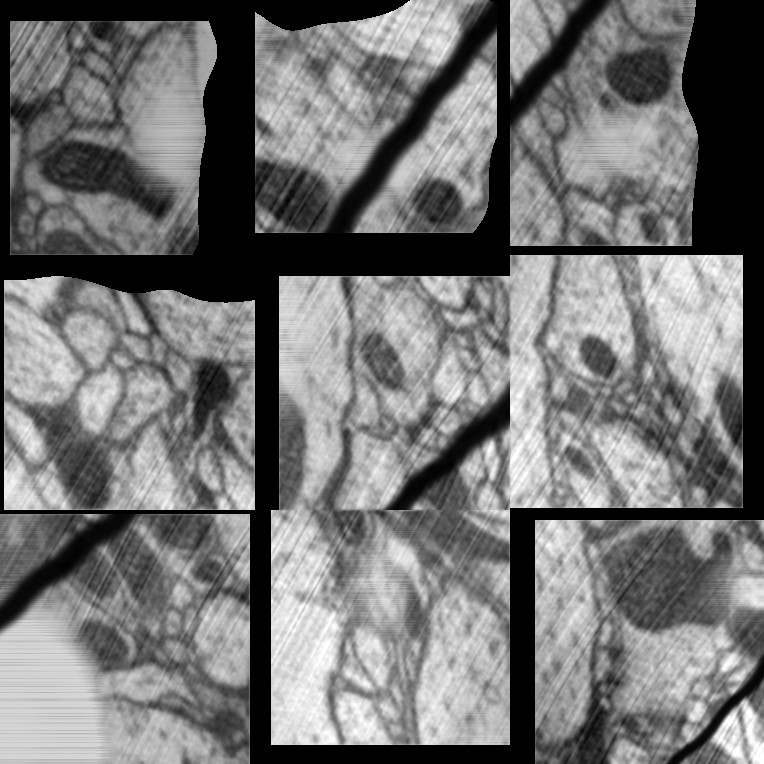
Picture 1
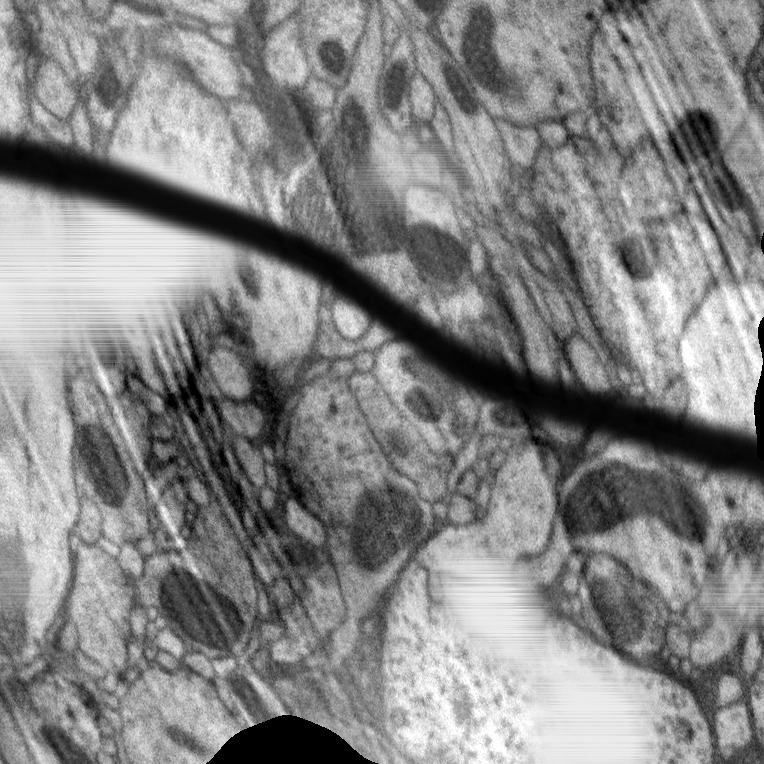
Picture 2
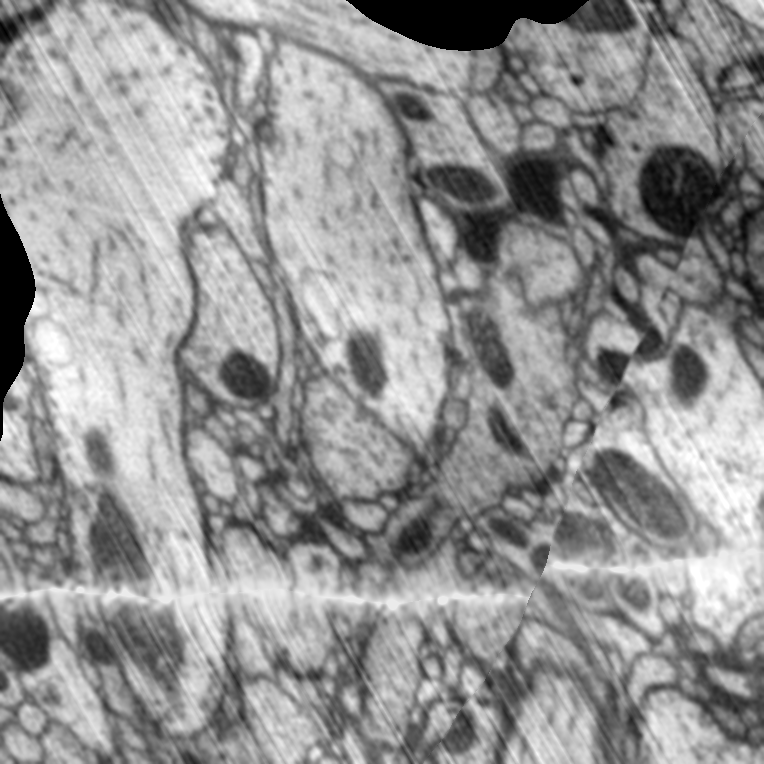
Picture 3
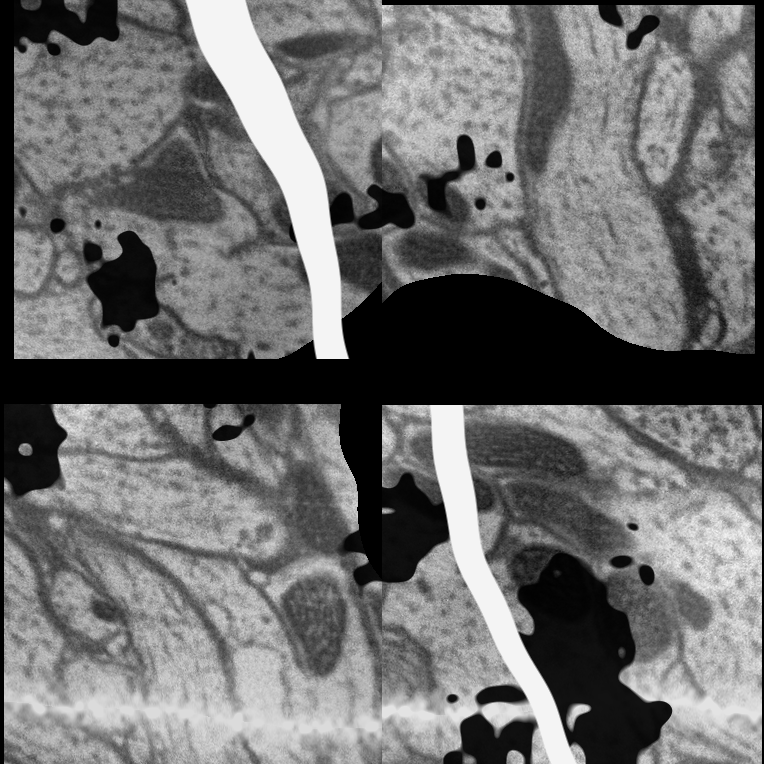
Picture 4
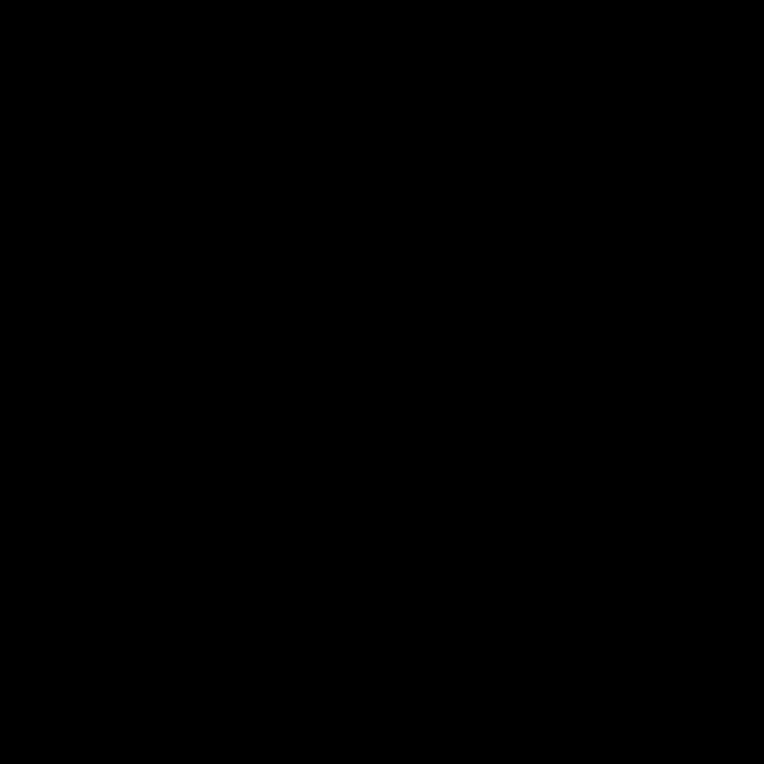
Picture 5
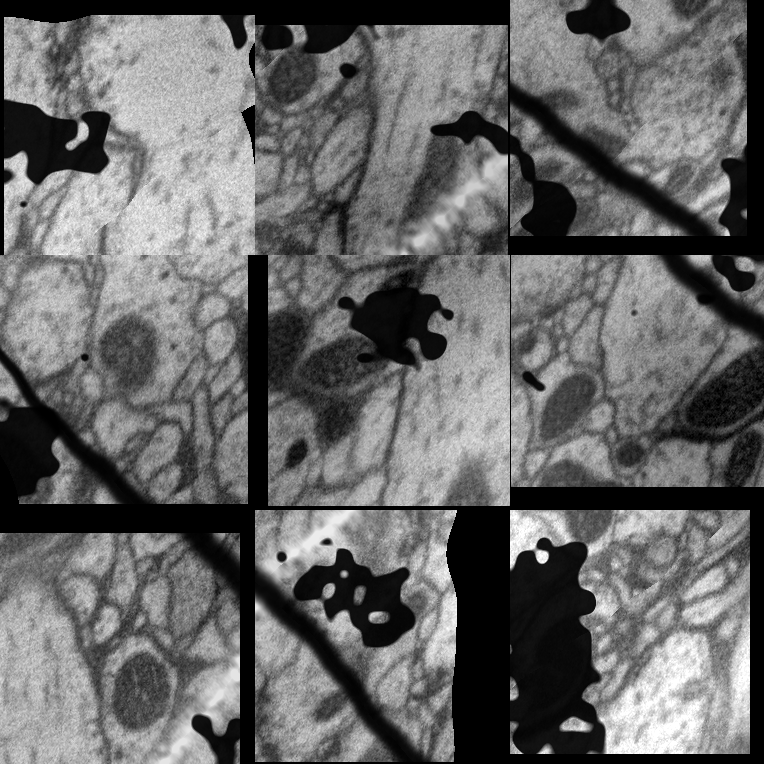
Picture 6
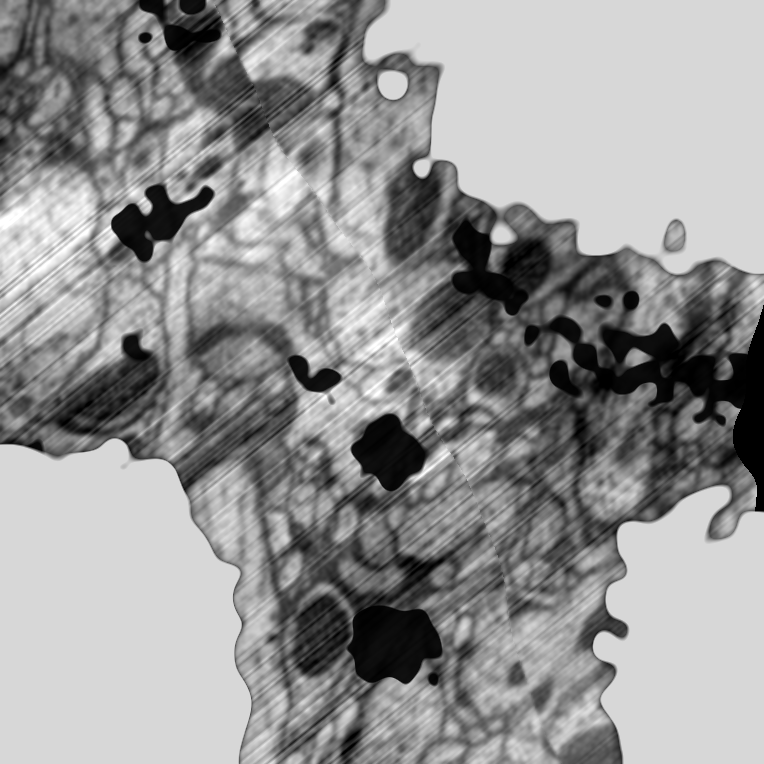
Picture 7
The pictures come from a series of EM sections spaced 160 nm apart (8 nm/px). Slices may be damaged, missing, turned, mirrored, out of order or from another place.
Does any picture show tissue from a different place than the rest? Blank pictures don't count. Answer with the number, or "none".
4

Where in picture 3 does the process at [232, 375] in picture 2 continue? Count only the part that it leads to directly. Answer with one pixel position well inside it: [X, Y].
[368, 517]

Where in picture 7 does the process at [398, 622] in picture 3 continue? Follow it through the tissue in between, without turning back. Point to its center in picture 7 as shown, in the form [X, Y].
[377, 543]

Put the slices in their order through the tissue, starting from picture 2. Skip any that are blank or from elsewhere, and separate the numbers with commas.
2, 1, 3, 6, 7

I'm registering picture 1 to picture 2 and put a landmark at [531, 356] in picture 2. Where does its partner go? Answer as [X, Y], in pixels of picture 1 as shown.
[528, 155]

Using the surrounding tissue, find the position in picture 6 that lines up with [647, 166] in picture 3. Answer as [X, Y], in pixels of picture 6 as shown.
[163, 333]

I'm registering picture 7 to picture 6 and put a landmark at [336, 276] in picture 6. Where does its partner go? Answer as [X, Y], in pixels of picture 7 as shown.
[274, 13]

